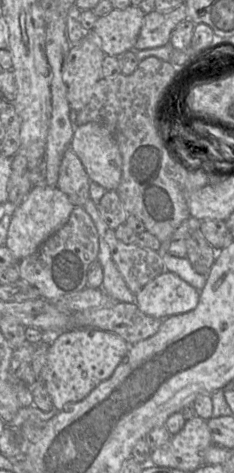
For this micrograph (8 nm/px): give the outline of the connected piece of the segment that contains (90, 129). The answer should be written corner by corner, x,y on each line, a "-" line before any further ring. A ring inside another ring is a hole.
98,122
76,125
69,147
82,162
92,182
106,190
118,188
122,175
122,156
106,126

